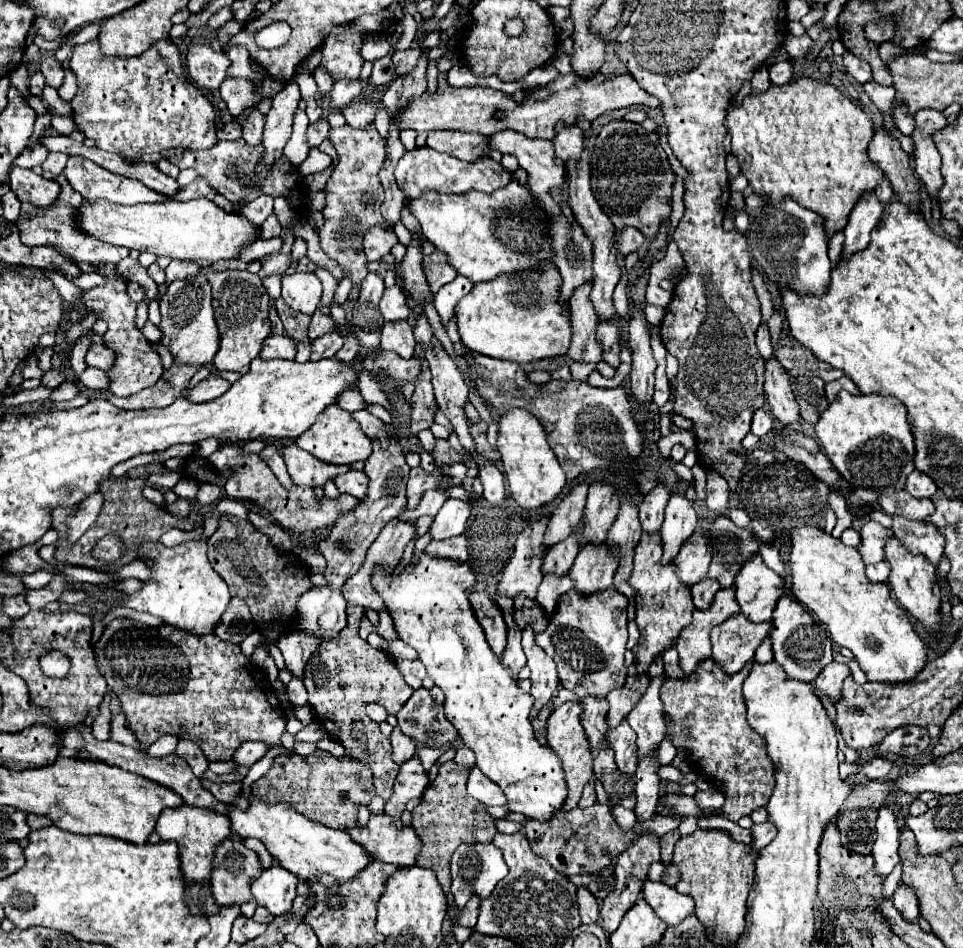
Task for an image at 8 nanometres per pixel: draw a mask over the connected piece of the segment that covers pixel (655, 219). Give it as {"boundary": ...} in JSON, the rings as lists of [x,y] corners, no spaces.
{"boundary":[[[611,120],[601,128],[601,132],[595,138],[589,166],[591,166],[591,190],[595,194],[595,200],[599,202],[601,210],[611,218],[615,230],[621,232],[623,228],[633,226],[641,230],[647,238],[653,238],[659,232],[661,218],[667,218],[671,214],[669,200],[671,200],[671,186],[673,186],[673,170],[665,150],[659,146],[659,134],[645,130],[637,122]]]}

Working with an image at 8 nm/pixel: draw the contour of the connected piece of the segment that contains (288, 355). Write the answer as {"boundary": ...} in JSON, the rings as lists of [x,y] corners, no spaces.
{"boundary":[[[281,334],[281,336],[269,336],[263,342],[263,350],[259,354],[263,360],[273,360],[273,358],[285,358],[285,360],[293,360],[295,358],[295,342]]]}

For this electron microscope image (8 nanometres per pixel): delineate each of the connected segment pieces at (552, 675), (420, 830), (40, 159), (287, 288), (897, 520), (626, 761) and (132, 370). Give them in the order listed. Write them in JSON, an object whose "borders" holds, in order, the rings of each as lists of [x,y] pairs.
{"borders":[[[[525,626],[523,630],[523,652],[527,656],[527,666],[531,668],[531,696],[535,698],[531,714],[535,716],[545,704],[549,704],[549,700],[557,692],[559,676],[555,662],[535,646],[535,632],[531,630],[531,626]]],[[[455,760],[445,762],[439,768],[439,776],[431,782],[431,788],[425,790],[421,804],[413,810],[413,822],[411,826],[415,828],[415,832],[419,834],[419,838],[423,840],[423,852],[417,858],[417,864],[423,868],[429,868],[437,874],[439,884],[443,886],[443,892],[447,894],[447,902],[449,902],[449,920],[453,922],[453,926],[459,920],[459,906],[455,906],[455,896],[451,894],[451,854],[455,852],[455,848],[459,844],[471,844],[471,842],[483,842],[489,844],[493,840],[493,836],[497,834],[497,826],[495,826],[495,818],[487,812],[487,808],[481,802],[475,802],[475,798],[471,798],[467,794],[467,774],[471,768],[465,768],[461,764],[457,764]]],[[[35,144],[35,146],[27,146],[17,158],[15,158],[15,166],[21,166],[21,168],[33,168],[33,166],[41,166],[47,158],[47,148],[41,146],[41,144]]],[[[295,272],[283,276],[283,300],[301,314],[313,314],[321,300],[321,280],[313,272]]],[[[893,516],[893,534],[903,542],[903,546],[913,554],[923,554],[933,566],[937,566],[943,556],[945,538],[939,534],[937,526],[931,522],[913,522],[903,516]]],[[[623,720],[619,726],[615,726],[615,730],[609,728],[607,740],[609,740],[609,746],[615,750],[615,762],[619,770],[633,774],[637,766],[637,746],[635,746],[637,738],[629,722]]],[[[99,264],[99,272],[107,276],[107,284],[87,290],[83,294],[83,302],[85,302],[89,312],[91,310],[97,312],[99,318],[107,320],[107,324],[109,324],[109,328],[105,332],[105,344],[117,352],[115,366],[107,372],[107,376],[111,380],[109,390],[115,396],[127,398],[127,396],[133,396],[133,394],[141,392],[143,388],[153,386],[161,378],[161,374],[163,374],[161,358],[155,352],[155,348],[151,346],[151,342],[147,342],[143,332],[135,326],[135,302],[129,300],[129,296],[125,292],[127,282],[117,276],[115,264]]]]}

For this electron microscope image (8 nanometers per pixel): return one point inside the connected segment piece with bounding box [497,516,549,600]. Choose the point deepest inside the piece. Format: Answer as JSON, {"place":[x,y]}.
{"place":[523,573]}

